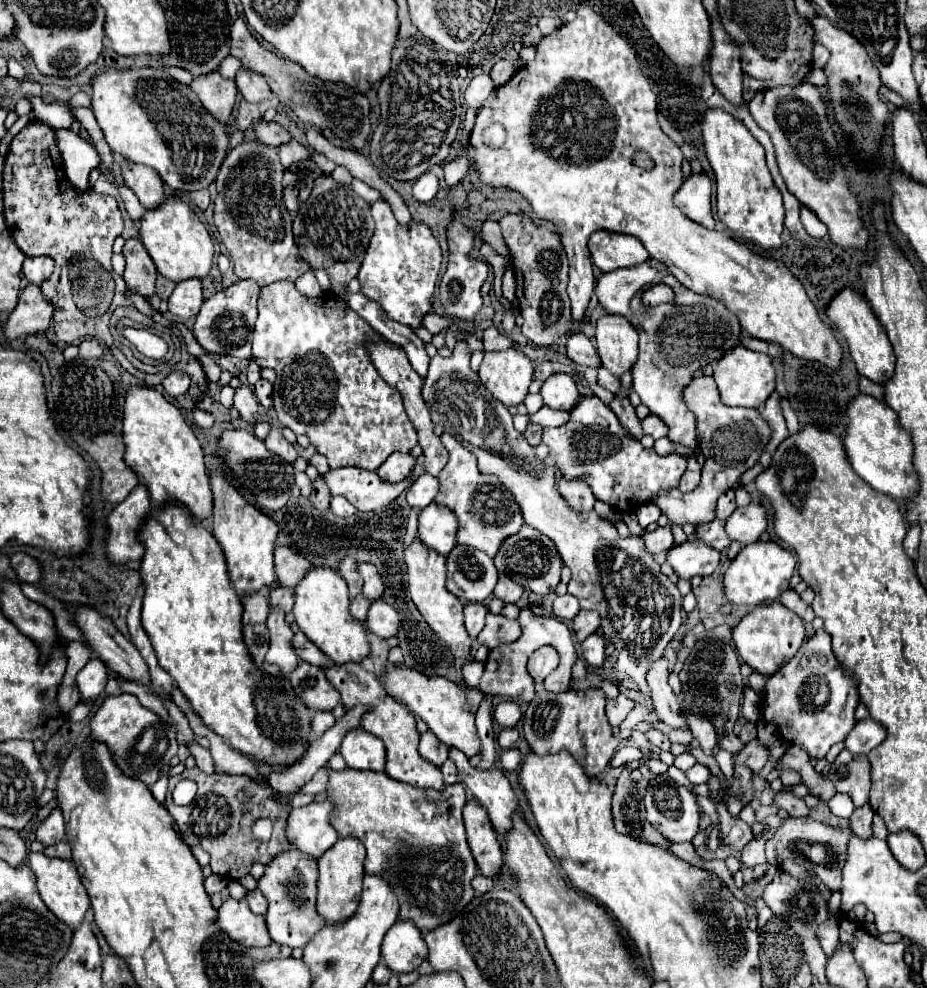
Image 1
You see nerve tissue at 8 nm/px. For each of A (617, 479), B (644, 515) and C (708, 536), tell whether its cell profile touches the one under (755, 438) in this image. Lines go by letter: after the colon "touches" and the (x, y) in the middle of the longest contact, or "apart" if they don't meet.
A: touches (662, 491)
B: touches (656, 506)
C: touches (705, 522)

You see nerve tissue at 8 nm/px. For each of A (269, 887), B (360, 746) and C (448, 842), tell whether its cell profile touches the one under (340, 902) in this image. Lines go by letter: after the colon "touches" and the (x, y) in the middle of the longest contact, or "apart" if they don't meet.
A: touches (316, 895)
B: apart
C: touches (363, 845)

